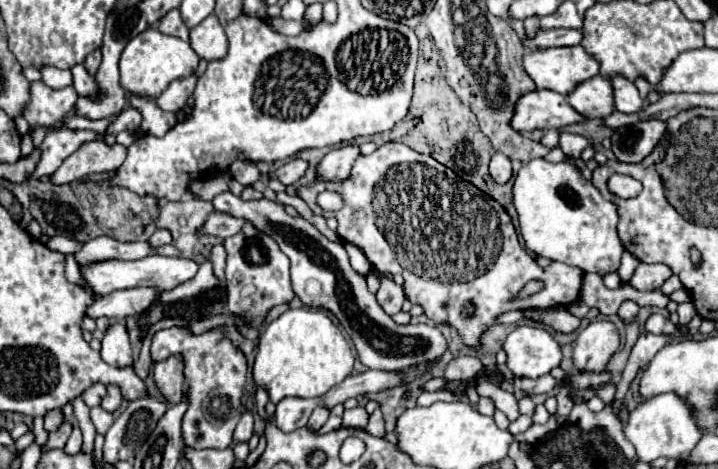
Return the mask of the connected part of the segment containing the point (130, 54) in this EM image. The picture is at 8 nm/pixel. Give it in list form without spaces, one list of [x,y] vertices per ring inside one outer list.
[[[150,27],[136,35],[122,51],[120,57],[120,85],[124,91],[130,93],[144,93],[146,97],[158,97],[174,79],[188,77],[196,71],[200,57],[194,53],[194,49],[180,41],[178,37],[164,35],[158,29]]]

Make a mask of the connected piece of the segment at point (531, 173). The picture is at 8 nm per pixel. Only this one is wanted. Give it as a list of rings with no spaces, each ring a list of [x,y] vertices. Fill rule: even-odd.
[[[532,159],[522,163],[516,179],[514,179],[514,207],[518,211],[520,233],[524,237],[526,249],[536,255],[548,257],[552,261],[562,261],[566,265],[580,267],[582,271],[594,271],[606,275],[610,271],[618,271],[620,257],[622,257],[622,241],[616,233],[616,205],[606,201],[600,191],[582,177],[576,165],[562,161],[550,163],[546,159]]]

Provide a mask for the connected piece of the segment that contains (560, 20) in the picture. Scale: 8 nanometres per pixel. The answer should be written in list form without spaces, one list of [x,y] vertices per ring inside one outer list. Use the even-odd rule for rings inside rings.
[[[564,1],[556,13],[540,19],[540,29],[556,29],[556,27],[566,27],[566,29],[582,27],[582,17],[578,15],[576,5],[572,1]]]

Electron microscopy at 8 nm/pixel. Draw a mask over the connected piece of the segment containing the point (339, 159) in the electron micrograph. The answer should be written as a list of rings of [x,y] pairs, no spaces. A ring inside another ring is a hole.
[[[344,145],[338,149],[332,149],[320,163],[316,173],[328,179],[344,179],[348,177],[354,161],[360,157],[360,147],[358,145]]]

